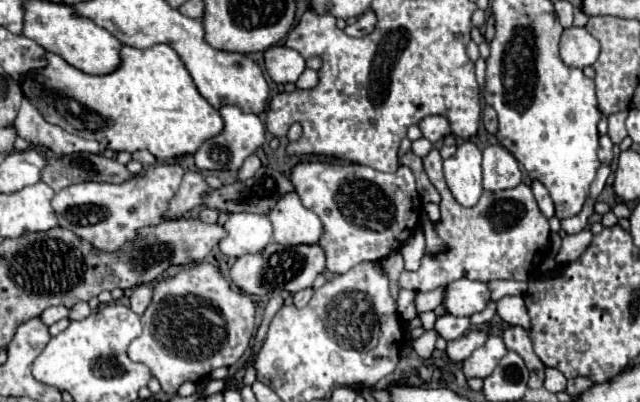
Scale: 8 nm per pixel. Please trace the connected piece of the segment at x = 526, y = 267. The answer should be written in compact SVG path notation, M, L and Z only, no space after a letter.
M437 148L423 156L423 168L441 194L441 222L435 224L435 232L445 242L445 250L439 254L425 254L419 270L403 270L399 278L401 288L429 292L457 278L469 278L475 282L497 278L525 282L537 272L535 268L549 254L549 222L541 214L529 186L519 184L501 192L483 192L473 208L465 208L447 188L443 158Z

